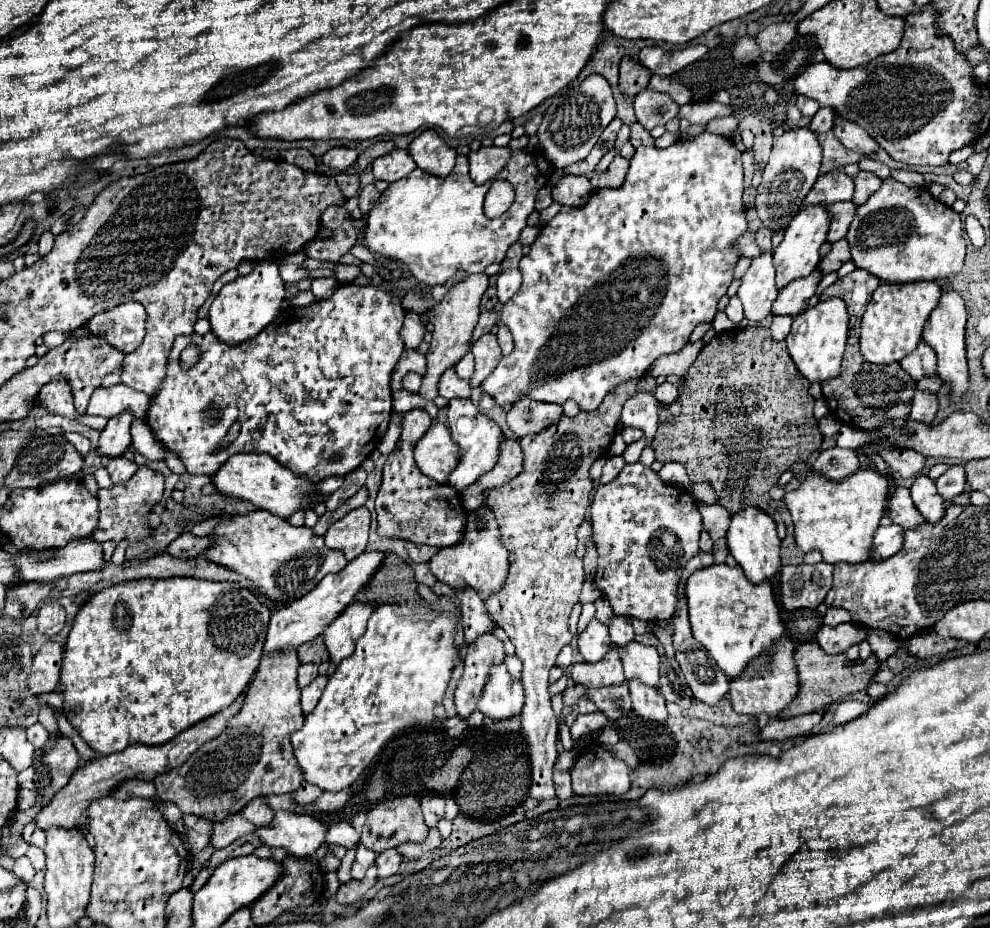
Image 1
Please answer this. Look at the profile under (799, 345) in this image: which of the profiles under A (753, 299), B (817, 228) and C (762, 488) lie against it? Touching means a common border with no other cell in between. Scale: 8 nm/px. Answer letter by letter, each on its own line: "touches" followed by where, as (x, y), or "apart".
A: apart
B: apart
C: touches (795, 363)

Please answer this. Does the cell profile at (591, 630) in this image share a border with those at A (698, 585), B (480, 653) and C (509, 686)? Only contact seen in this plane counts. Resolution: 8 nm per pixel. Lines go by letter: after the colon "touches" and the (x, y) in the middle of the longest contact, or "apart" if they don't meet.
A: apart
B: apart
C: apart

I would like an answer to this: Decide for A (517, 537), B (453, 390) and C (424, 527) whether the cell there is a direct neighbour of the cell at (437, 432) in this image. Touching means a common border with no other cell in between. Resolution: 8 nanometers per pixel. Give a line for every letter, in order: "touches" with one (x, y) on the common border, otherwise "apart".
A: apart
B: apart
C: touches (417, 464)

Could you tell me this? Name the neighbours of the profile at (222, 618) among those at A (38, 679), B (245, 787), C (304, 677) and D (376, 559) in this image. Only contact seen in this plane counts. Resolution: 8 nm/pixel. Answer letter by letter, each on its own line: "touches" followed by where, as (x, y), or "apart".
A: touches (60, 667)
B: touches (253, 674)
C: apart
D: touches (266, 632)

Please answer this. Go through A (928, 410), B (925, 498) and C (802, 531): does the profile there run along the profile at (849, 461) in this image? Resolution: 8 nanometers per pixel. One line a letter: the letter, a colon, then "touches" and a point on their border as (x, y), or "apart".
A: apart
B: apart
C: touches (830, 478)

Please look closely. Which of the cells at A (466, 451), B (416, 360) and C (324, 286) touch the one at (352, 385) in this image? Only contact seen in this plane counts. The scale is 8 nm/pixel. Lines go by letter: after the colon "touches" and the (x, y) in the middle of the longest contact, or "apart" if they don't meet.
A: apart
B: touches (393, 370)
C: touches (330, 294)

